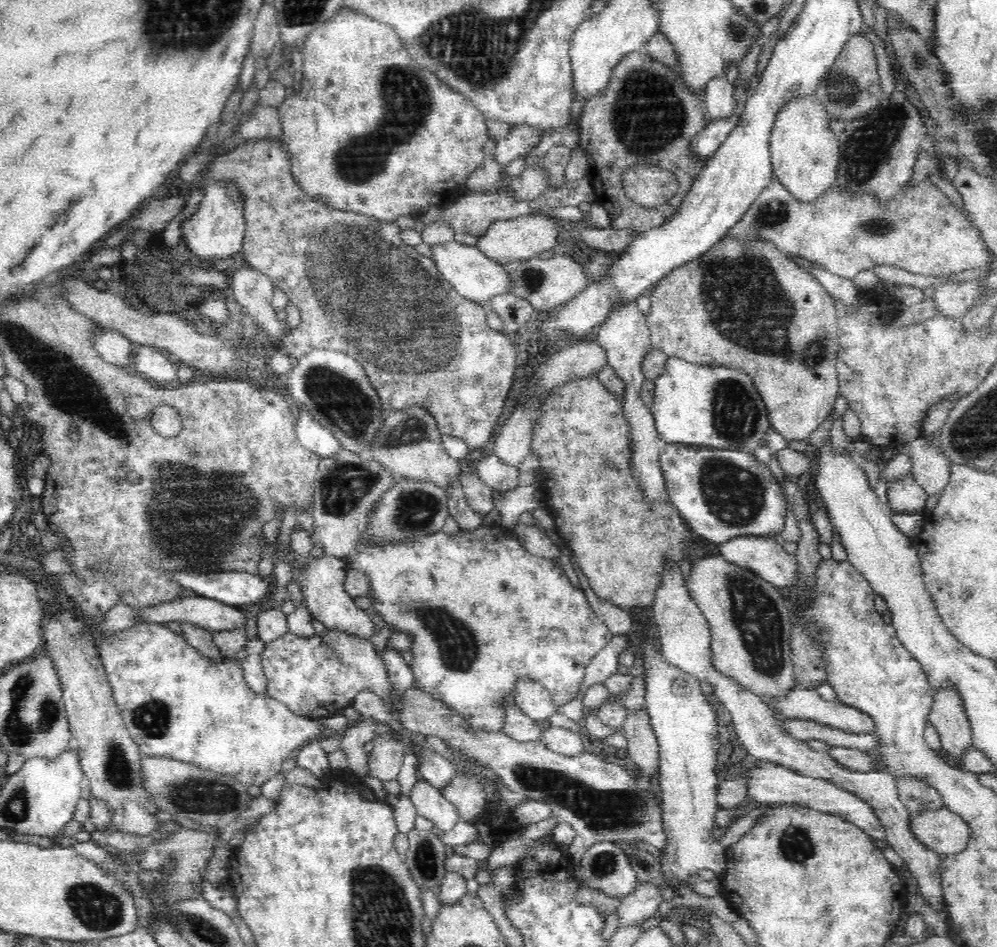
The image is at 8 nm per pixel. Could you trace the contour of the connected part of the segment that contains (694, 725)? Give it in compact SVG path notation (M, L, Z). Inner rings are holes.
M656 634L647 640L642 652L645 656L645 707L659 744L662 827L667 837L667 846L660 852L659 860L673 889L672 880L688 885L688 876L700 876L700 870L712 869L721 877L727 869L724 848L716 842L712 833L718 806L718 780L714 768L721 730L718 728L717 714L701 691L699 680L661 659Z

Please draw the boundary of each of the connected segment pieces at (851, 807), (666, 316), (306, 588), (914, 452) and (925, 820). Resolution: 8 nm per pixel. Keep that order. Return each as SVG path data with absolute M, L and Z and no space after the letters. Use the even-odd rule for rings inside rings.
M766 759L755 766L754 770L746 769L741 772L739 777L741 776L749 776L751 778L749 796L758 803L790 802L801 806L813 807L815 810L845 819L847 822L860 827L866 834L878 841L884 841L887 838L881 819L874 813L873 807L869 803L866 803L863 798L857 795L842 790L842 788L827 780L800 776L790 768L784 768L775 764L774 761L766 761Z
M726 235L714 246L711 246L701 257L673 268L665 277L662 277L655 284L650 299L651 308L647 315L647 326L650 329L651 346L662 349L669 358L680 358L694 365L734 368L746 374L758 391L760 399L764 401L769 426L784 438L784 442L788 444L788 447L790 442L805 442L808 444L810 436L830 416L840 388L837 372L838 317L836 317L834 303L832 303L832 297L816 279L816 274L812 276L812 274L794 263L788 255L778 249L776 243L762 237L740 238Z
M288 544L286 562L290 564L290 583L300 589L310 614L316 620L327 628L342 629L362 637L372 637L376 633L370 611L356 607L352 596L345 589L348 568L343 559L330 555L320 558L312 558L310 554L298 555L294 547Z
M922 437L906 443L901 447L901 451L910 458L908 474L918 481L928 496L940 494L949 483L952 468L941 449Z
M946 807L916 816L910 828L916 839L938 856L962 853L971 833L969 825Z

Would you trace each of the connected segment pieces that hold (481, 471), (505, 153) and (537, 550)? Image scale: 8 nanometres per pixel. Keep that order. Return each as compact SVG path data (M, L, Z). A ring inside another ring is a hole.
M497 456L482 458L475 472L492 489L508 490L518 487L518 466L504 466Z
M510 125L508 136L497 141L493 161L500 167L508 166L518 158L524 158L532 148L539 146L546 132L531 126Z
M518 523L512 535L529 553L553 561L560 556L557 544L550 540L544 529L540 529L538 526L526 526Z

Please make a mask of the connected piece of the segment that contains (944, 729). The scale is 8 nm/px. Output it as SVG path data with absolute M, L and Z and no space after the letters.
M944 682L933 694L933 703L928 713L928 722L938 731L941 748L957 757L974 737L968 720L962 695L953 682Z

